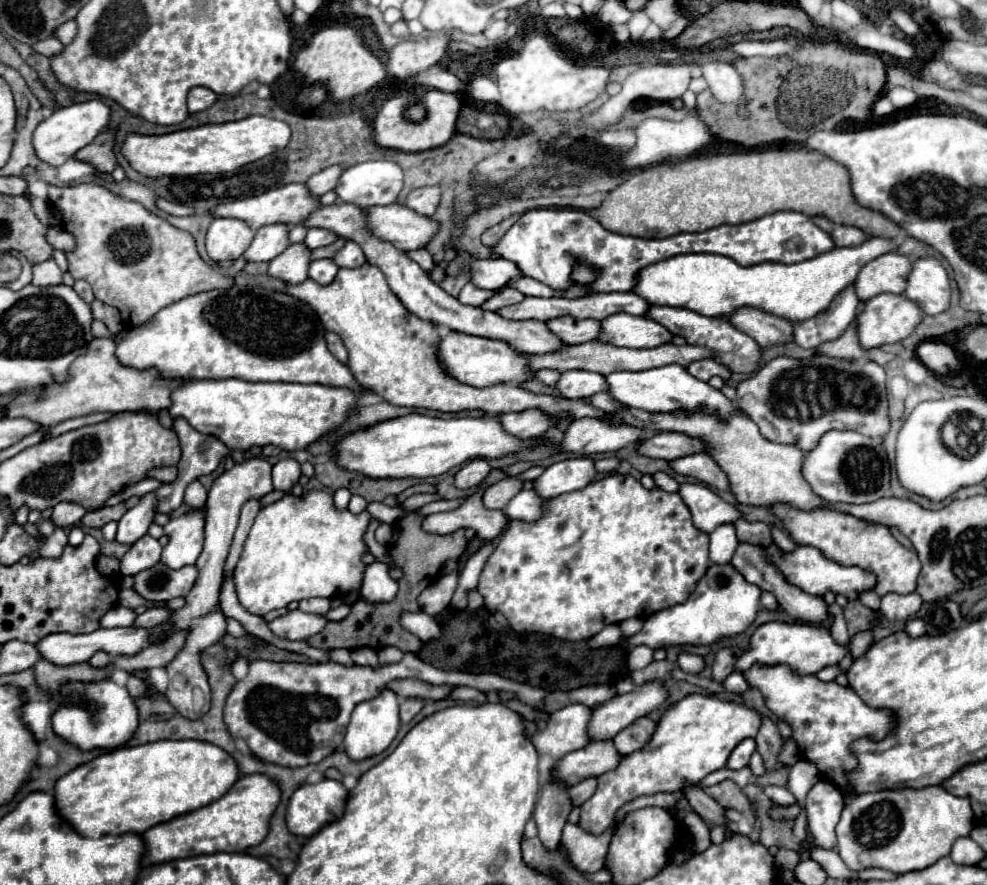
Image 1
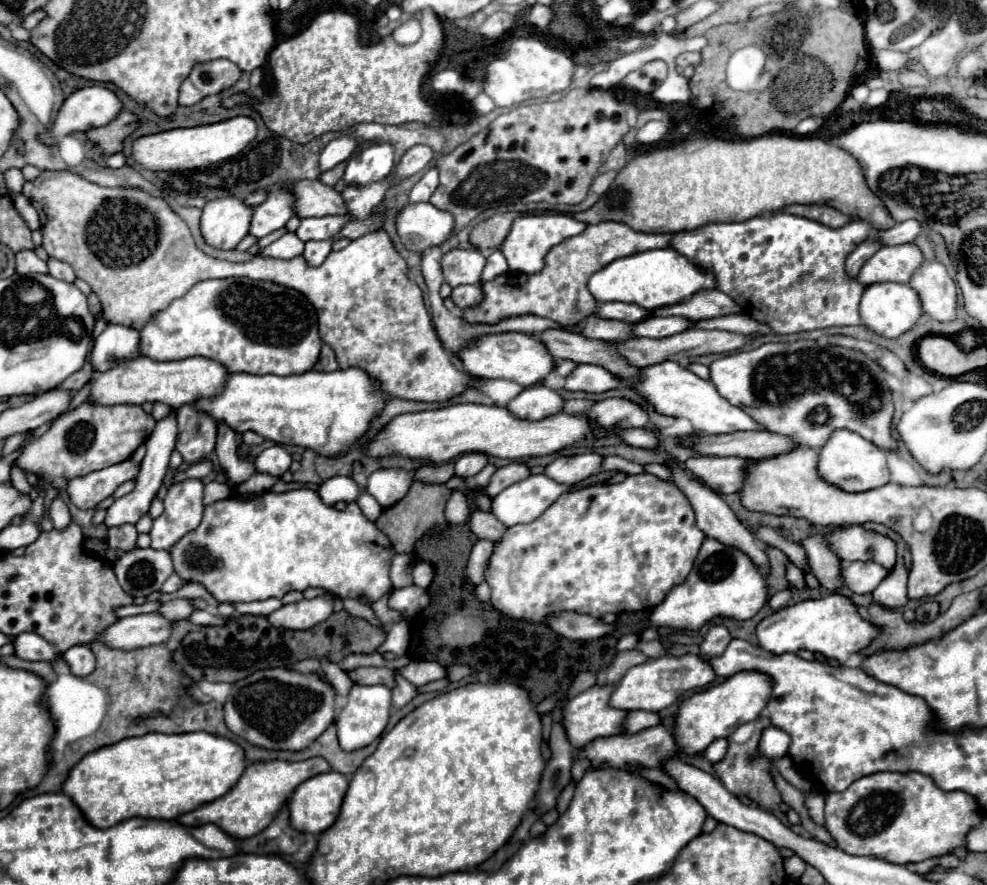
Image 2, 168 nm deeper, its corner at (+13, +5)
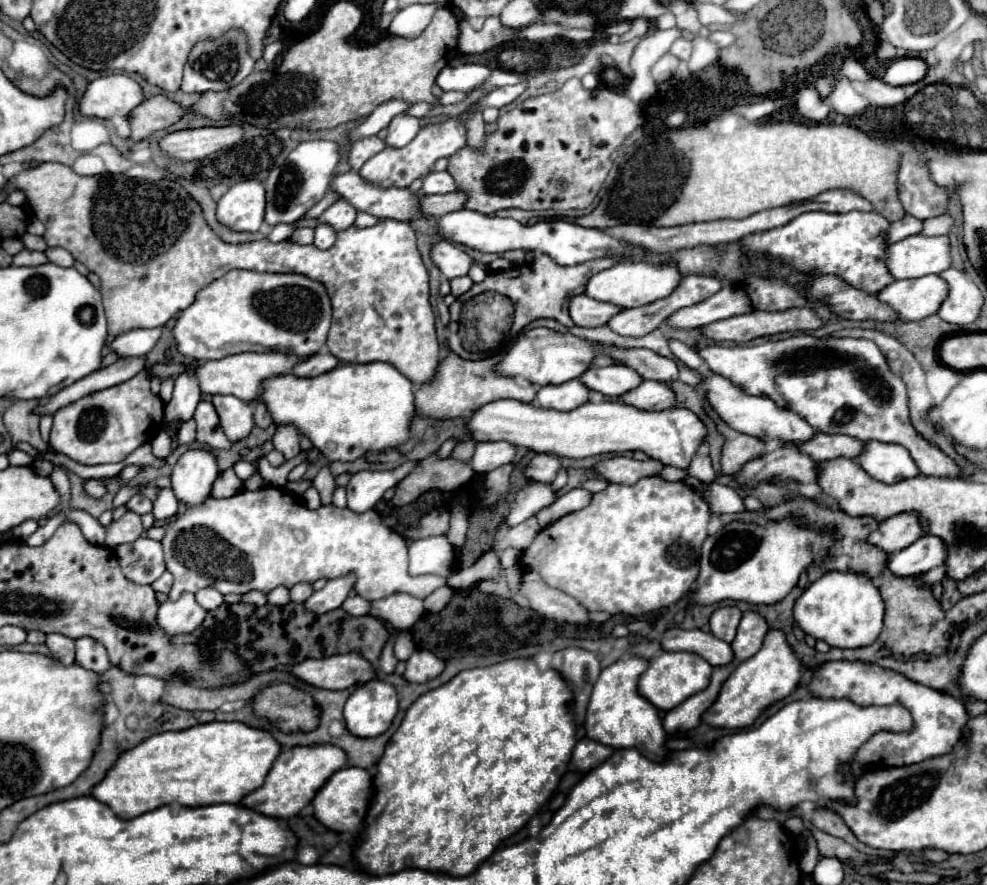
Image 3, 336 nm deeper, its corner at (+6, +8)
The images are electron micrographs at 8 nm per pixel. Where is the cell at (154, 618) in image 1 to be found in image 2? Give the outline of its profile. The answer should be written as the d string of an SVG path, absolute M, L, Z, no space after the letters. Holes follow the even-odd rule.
M174 599L168 603L162 603L162 607L158 609L160 615L164 615L166 619L188 619L192 613L196 611L196 607L192 605L190 599Z

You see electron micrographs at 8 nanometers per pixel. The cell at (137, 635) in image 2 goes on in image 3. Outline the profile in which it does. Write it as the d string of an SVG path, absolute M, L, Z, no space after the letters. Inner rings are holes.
M183 594L175 602L163 602L157 610L155 624L159 630L163 630L167 636L179 636L189 634L195 628L201 626L207 612L203 614L203 608L195 604L193 594Z

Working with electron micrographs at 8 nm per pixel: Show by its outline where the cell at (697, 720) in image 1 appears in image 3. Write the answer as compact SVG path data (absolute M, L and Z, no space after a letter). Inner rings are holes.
M779 630L769 632L763 640L761 650L755 656L737 664L737 668L729 674L729 678L721 686L717 700L709 706L707 712L703 712L701 722L717 728L751 726L761 716L761 712L765 712L771 704L789 696L797 688L799 680L801 680L801 660L785 642L785 634Z

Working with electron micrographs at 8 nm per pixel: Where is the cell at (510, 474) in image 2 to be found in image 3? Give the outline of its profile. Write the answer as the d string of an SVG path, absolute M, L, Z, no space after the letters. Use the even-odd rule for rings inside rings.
M535 454L525 468L525 478L537 482L553 482L559 472L559 458L551 454Z

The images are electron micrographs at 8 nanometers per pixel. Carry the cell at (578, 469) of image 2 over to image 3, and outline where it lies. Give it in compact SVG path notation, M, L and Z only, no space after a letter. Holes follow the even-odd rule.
M613 456L613 458L597 462L591 468L591 472L601 474L607 482L635 484L635 480L639 480L643 476L655 476L661 468L663 468L663 464L659 464L659 460L639 462L639 460L625 458L625 456Z

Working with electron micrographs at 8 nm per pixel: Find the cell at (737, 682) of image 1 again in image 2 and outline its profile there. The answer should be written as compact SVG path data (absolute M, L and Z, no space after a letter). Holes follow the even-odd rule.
M662 655L656 659L648 659L642 665L632 667L616 685L616 691L610 697L610 705L616 709L644 709L644 711L662 711L670 707L682 693L696 689L696 687L706 687L714 681L714 671L708 663L704 663L698 655Z

